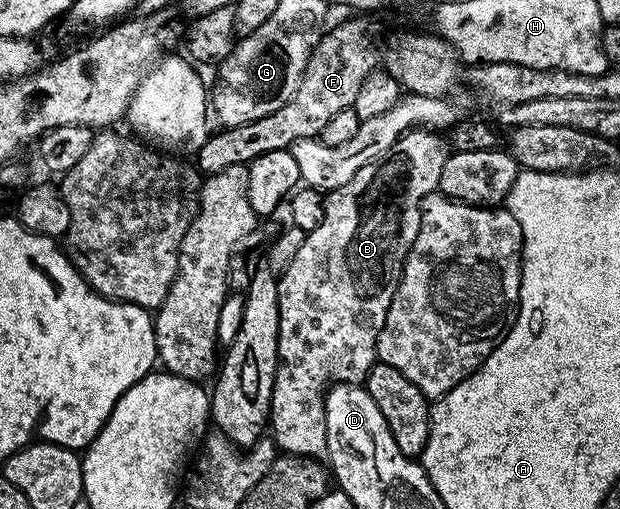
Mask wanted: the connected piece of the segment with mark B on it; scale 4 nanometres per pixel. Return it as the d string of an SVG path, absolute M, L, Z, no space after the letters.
M412 130L385 154L373 158L345 186L341 186L337 191L330 193L326 197L327 209L325 218L321 218L321 226L317 226L312 232L306 233L303 237L301 250L297 252L297 258L289 262L287 269L278 277L279 282L279 341L277 350L279 351L279 365L275 371L275 381L273 382L273 394L271 395L271 414L269 417L269 436L274 440L276 449L280 453L288 456L306 456L308 458L323 458L327 455L327 423L325 422L325 402L323 397L327 395L327 389L337 384L358 384L362 385L366 381L369 370L377 363L375 347L379 331L383 328L385 314L389 314L389 302L393 302L393 294L399 285L399 279L403 273L403 263L407 260L409 250L417 238L417 230L421 222L423 213L423 199L432 195L438 189L441 182L441 170L445 166L449 155L449 144L446 139L443 140L438 131L435 130Z

